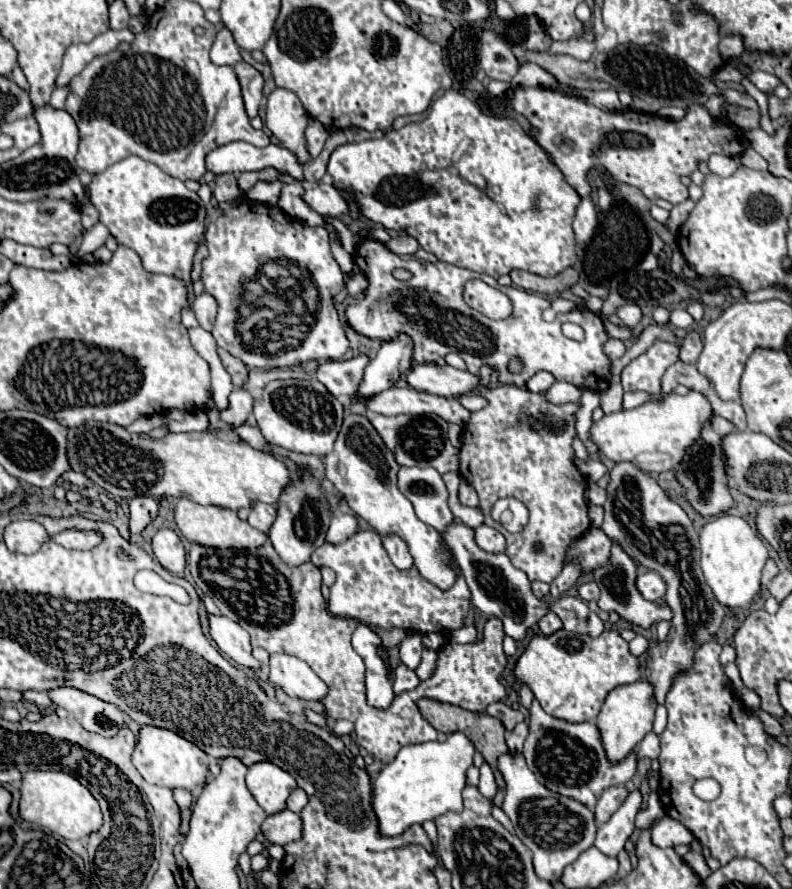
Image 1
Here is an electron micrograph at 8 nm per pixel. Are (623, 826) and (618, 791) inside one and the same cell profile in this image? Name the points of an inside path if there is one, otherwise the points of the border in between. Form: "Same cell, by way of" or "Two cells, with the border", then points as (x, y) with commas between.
Two cells, with the border (598, 825), (608, 822), (611, 816), (623, 805), (623, 802), (625, 802), (630, 793)

